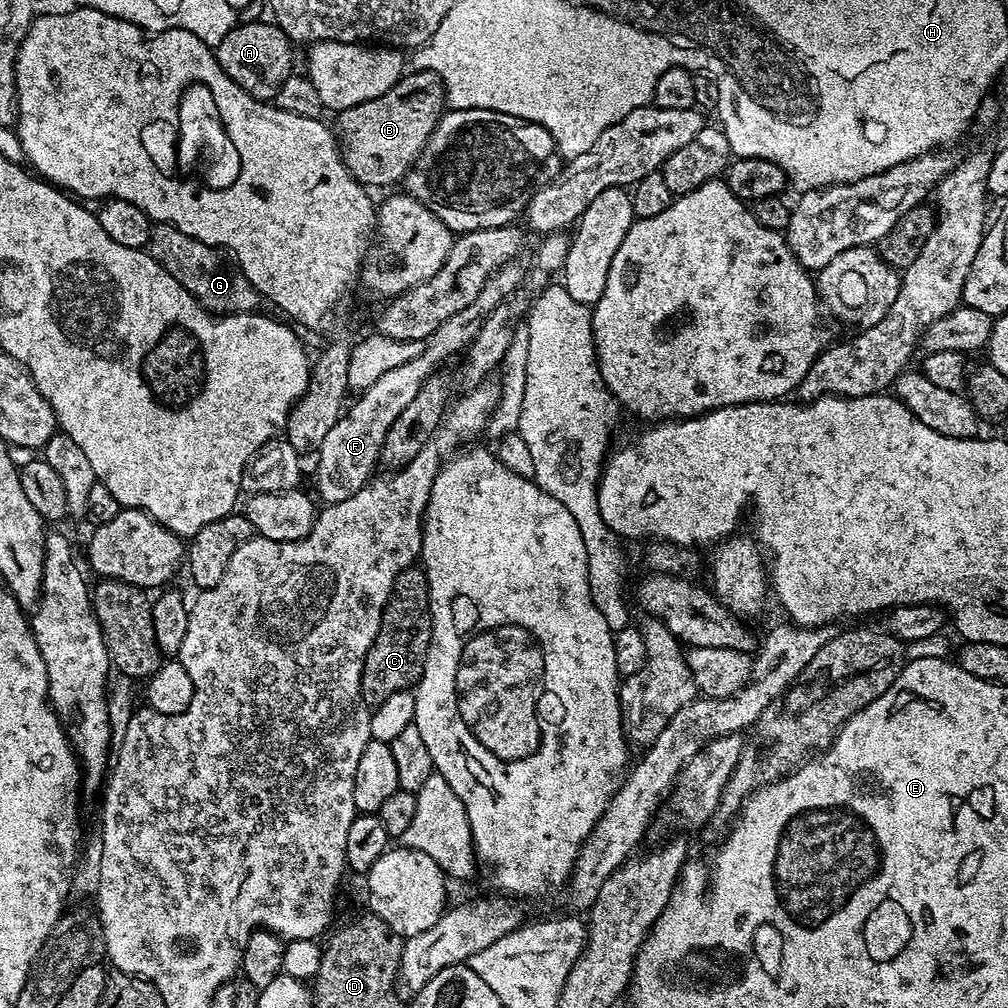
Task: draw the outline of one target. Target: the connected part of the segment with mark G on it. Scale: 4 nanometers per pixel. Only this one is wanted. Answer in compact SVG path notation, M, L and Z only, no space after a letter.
M156 224L146 251L211 315L233 316L239 312L255 312L258 308L256 303L261 303L260 293L229 253L190 238L174 226Z

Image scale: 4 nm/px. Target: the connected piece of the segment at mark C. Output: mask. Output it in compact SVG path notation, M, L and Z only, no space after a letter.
M413 566L402 570L394 578L380 629L364 659L360 679L361 700L370 706L377 706L386 702L392 694L407 692L419 684L431 641L432 615L428 613L428 579L423 567Z

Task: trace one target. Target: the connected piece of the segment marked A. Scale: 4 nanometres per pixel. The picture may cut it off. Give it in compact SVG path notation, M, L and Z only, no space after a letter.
M275 22L269 24L244 24L237 23L222 38L220 44L215 45L216 60L222 66L222 70L246 94L250 94L255 100L265 102L275 101L278 90L282 90L282 82L286 82L288 76L293 75L292 68L293 41L280 29Z

